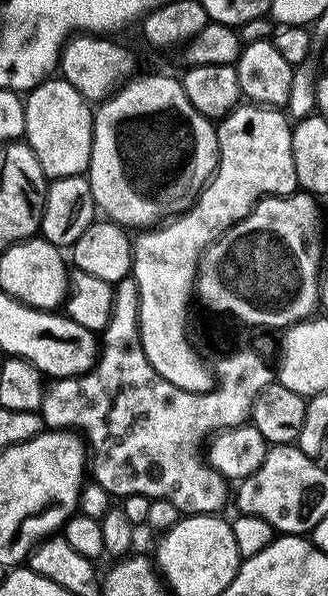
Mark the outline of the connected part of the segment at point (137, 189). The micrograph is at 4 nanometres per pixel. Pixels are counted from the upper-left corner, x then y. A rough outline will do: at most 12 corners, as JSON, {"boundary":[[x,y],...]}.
{"boundary":[[165,74],[96,107],[87,177],[124,228],[185,213],[217,127]]}

